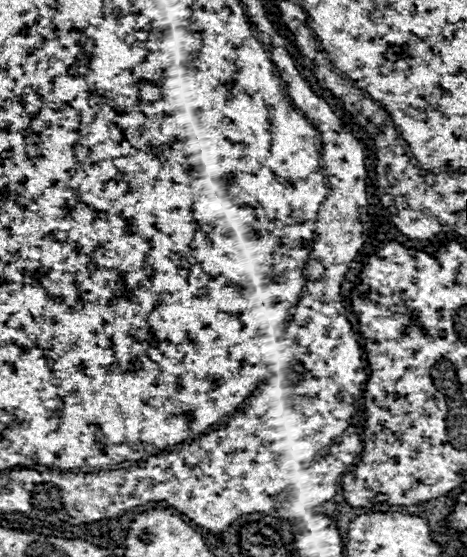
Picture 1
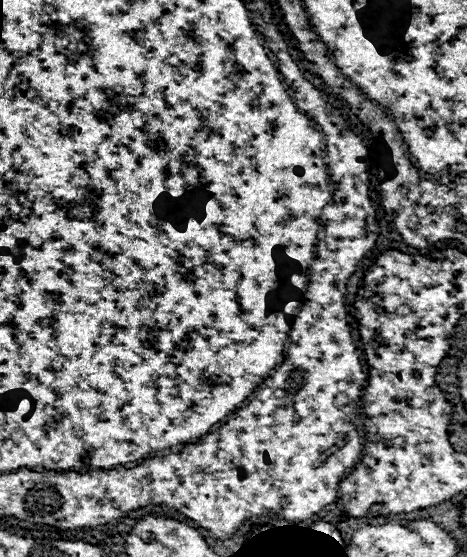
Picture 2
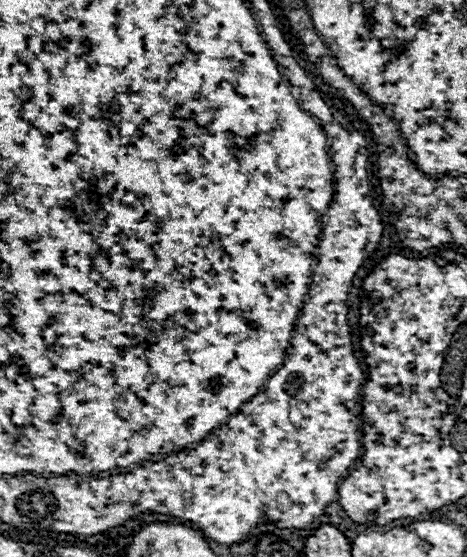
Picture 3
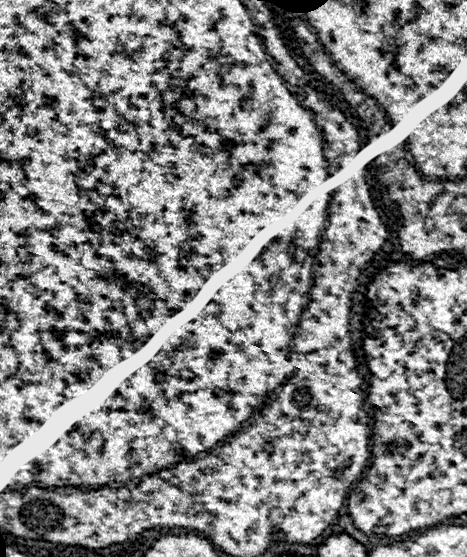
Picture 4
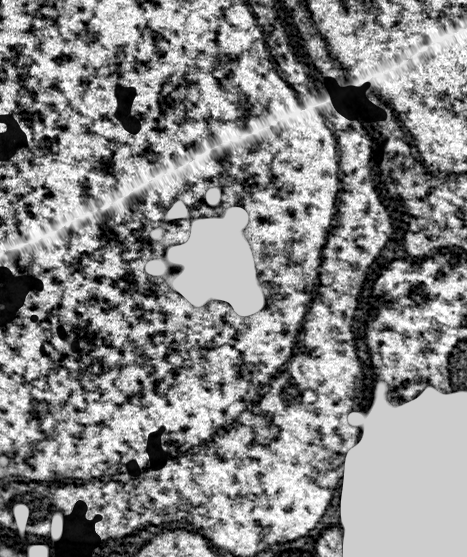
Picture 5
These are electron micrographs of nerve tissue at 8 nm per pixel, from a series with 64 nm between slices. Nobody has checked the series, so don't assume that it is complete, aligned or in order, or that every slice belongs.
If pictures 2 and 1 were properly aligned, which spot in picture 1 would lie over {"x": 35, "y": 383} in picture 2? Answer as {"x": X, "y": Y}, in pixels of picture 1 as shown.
{"x": 36, "y": 386}

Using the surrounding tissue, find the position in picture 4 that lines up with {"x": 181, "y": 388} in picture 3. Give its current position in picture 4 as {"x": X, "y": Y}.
{"x": 190, "y": 394}

